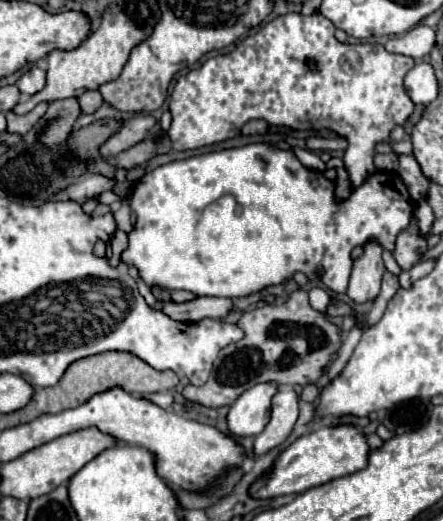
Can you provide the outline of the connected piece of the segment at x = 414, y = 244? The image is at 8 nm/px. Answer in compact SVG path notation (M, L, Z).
M413 220L409 232L403 232L399 238L397 238L397 244L395 244L395 260L397 264L401 266L401 270L411 270L415 264L421 262L421 250L427 250L427 240L419 236L417 232L417 222Z

